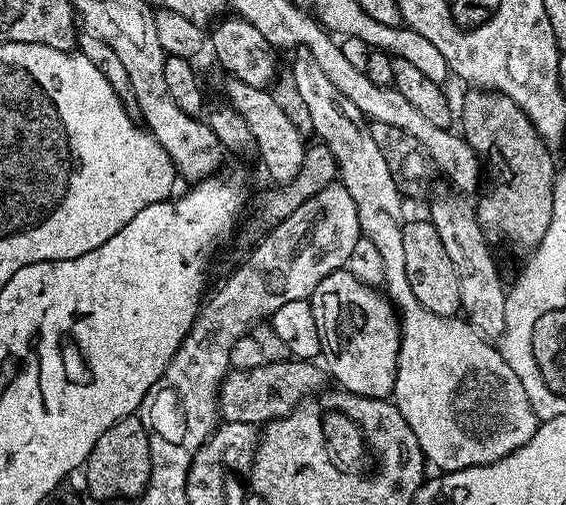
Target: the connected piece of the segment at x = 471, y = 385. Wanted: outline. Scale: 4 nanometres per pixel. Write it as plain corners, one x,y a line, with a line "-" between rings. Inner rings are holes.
299,48
294,51
295,63
289,69
297,80
297,89
301,92
305,105
309,108
313,119
314,137
329,148
331,157
339,167
341,185
353,196
357,204
357,216
362,237
377,247
381,252
381,260
385,263
386,297
390,305
399,309
399,367
395,377
393,401
401,412
405,424
413,428
413,436
417,436
417,444
421,448
424,459
436,466
436,471
464,470
474,466
488,466
529,444
529,440
537,432
540,420
533,412
525,389
513,373
513,368
505,364
501,352
488,339
484,338
470,322
459,316
429,312
413,296
413,288
409,284
409,276
405,272
405,244
403,243
404,195
400,194
397,184
393,184
393,176
389,176
389,168
385,159
373,141
368,119
349,101
343,93
333,85
329,76
313,60
308,50

